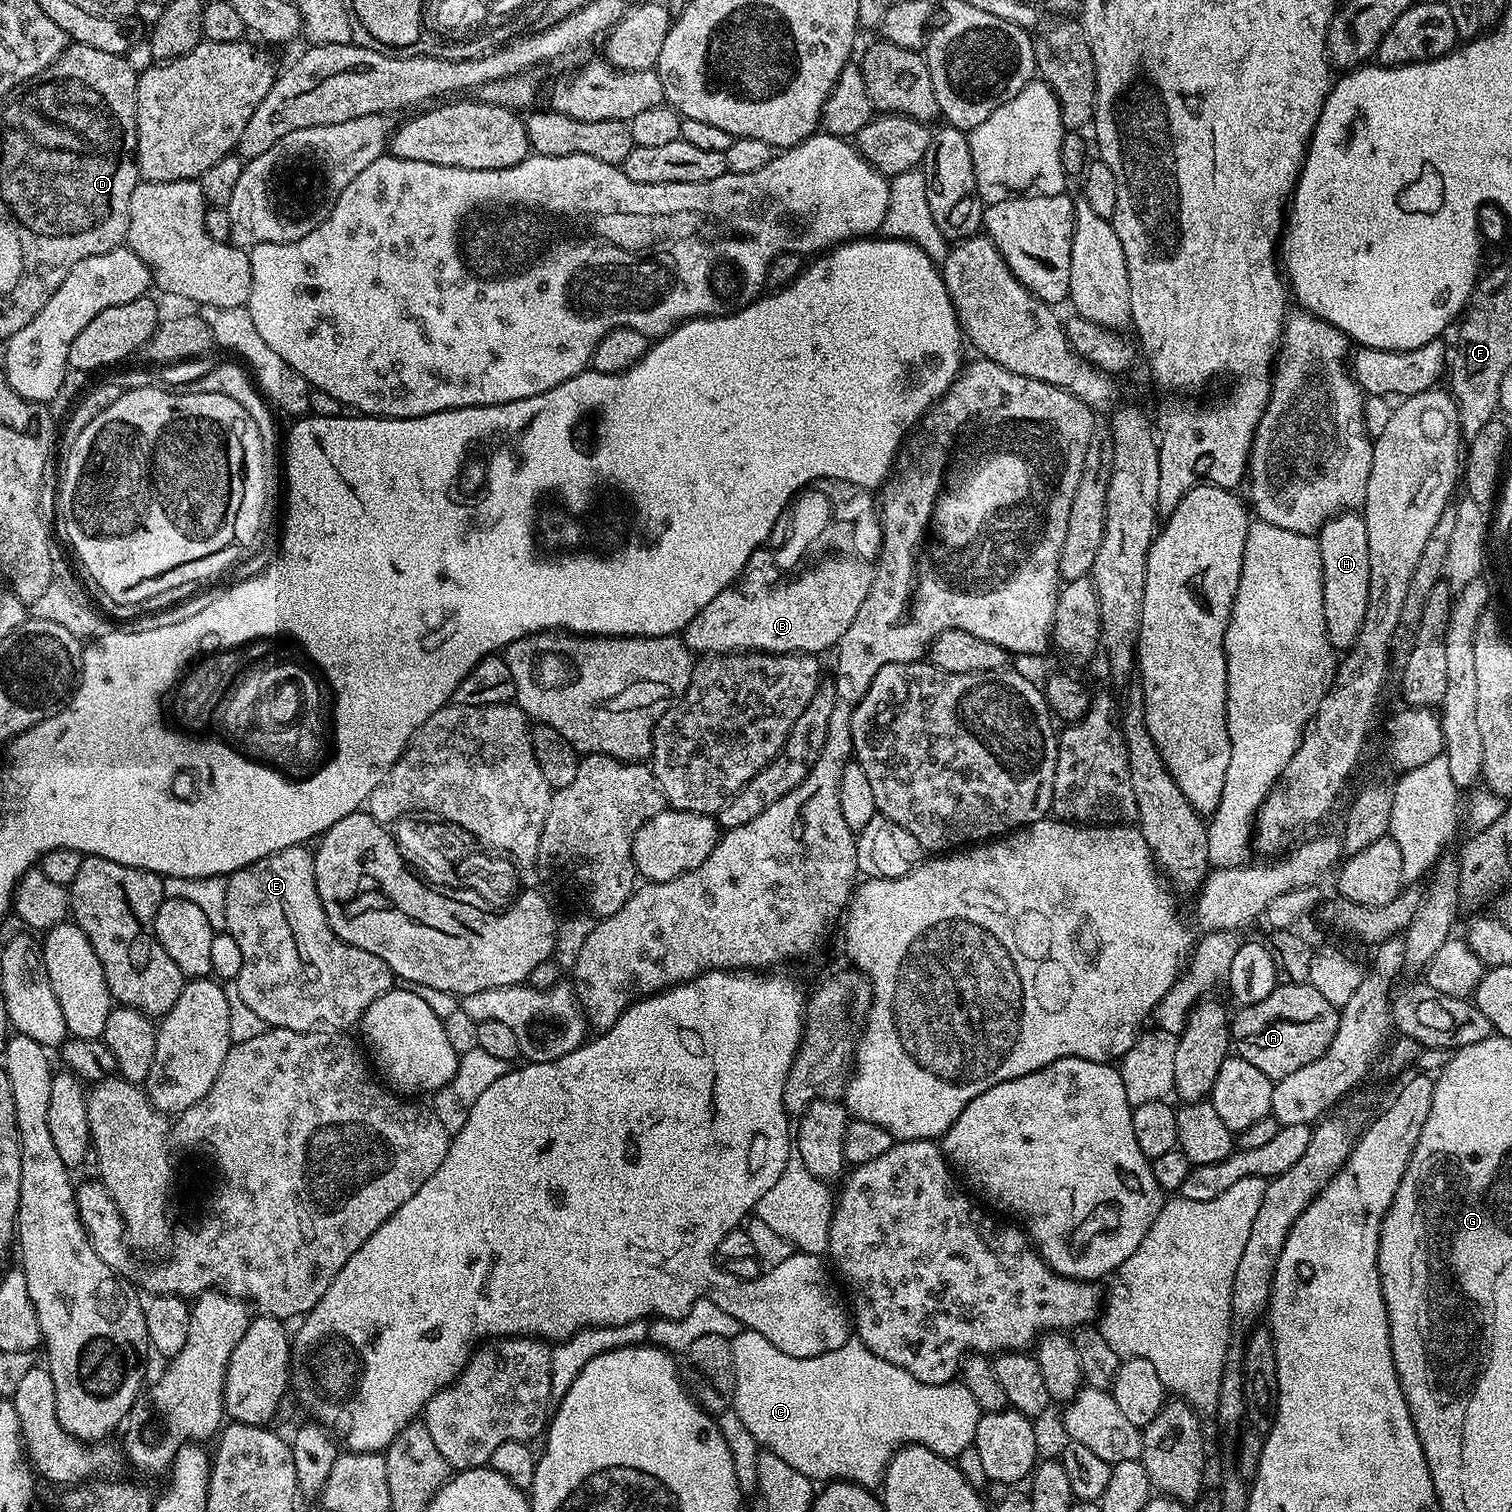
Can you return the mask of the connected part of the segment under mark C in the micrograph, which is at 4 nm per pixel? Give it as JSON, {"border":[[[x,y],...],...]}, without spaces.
{"border":[[[741,1330],[731,1341],[732,1363],[730,1365],[730,1376],[734,1381],[731,1407],[738,1414],[738,1418],[742,1418],[746,1430],[750,1430],[750,1434],[754,1434],[754,1438],[761,1449],[778,1454],[778,1458],[783,1458],[787,1464],[794,1466],[794,1470],[798,1470],[813,1482],[851,1480],[853,1484],[860,1484],[863,1488],[876,1490],[881,1487],[883,1474],[888,1469],[888,1463],[891,1462],[893,1454],[903,1448],[905,1444],[921,1444],[930,1450],[934,1450],[934,1454],[945,1458],[960,1456],[962,1450],[975,1445],[976,1431],[982,1413],[978,1402],[974,1402],[970,1390],[966,1390],[963,1382],[953,1382],[951,1384],[918,1382],[918,1378],[914,1378],[914,1374],[910,1374],[906,1370],[878,1358],[878,1354],[874,1354],[858,1338],[848,1339],[842,1346],[838,1346],[838,1350],[830,1350],[810,1358],[794,1358],[790,1354],[782,1354],[782,1350],[778,1350],[778,1346],[774,1346],[774,1342],[766,1342],[766,1338],[762,1338],[762,1334],[757,1332]]]}

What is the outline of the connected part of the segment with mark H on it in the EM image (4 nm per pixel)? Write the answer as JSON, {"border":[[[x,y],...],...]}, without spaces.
{"border":[[[1353,510],[1331,516],[1321,526],[1318,539],[1322,554],[1322,614],[1326,614],[1326,634],[1333,649],[1347,650],[1358,638],[1358,630],[1362,630],[1370,598],[1370,538],[1366,538],[1363,515]]]}

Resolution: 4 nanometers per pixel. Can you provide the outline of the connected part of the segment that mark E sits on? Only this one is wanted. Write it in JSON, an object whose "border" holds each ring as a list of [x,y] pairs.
{"border":[[[307,847],[278,850],[233,872],[226,881],[224,928],[238,942],[238,950],[242,950],[242,970],[236,975],[234,992],[268,1028],[299,1032],[348,1030],[351,1024],[359,1025],[364,1012],[377,998],[392,991],[394,977],[386,962],[367,950],[342,942],[329,926],[316,889],[314,856]]]}

